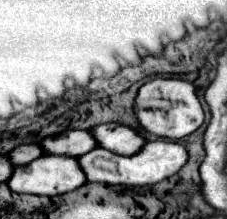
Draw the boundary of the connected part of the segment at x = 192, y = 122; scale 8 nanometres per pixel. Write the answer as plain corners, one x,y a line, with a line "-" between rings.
154,78
138,90
134,104
136,104
134,112
136,112
140,126
146,132
162,136
162,138
172,138
172,140
184,138
184,136
192,134
196,128
200,128
200,124
204,122
204,112
202,112
200,100
196,96
194,84
188,80

